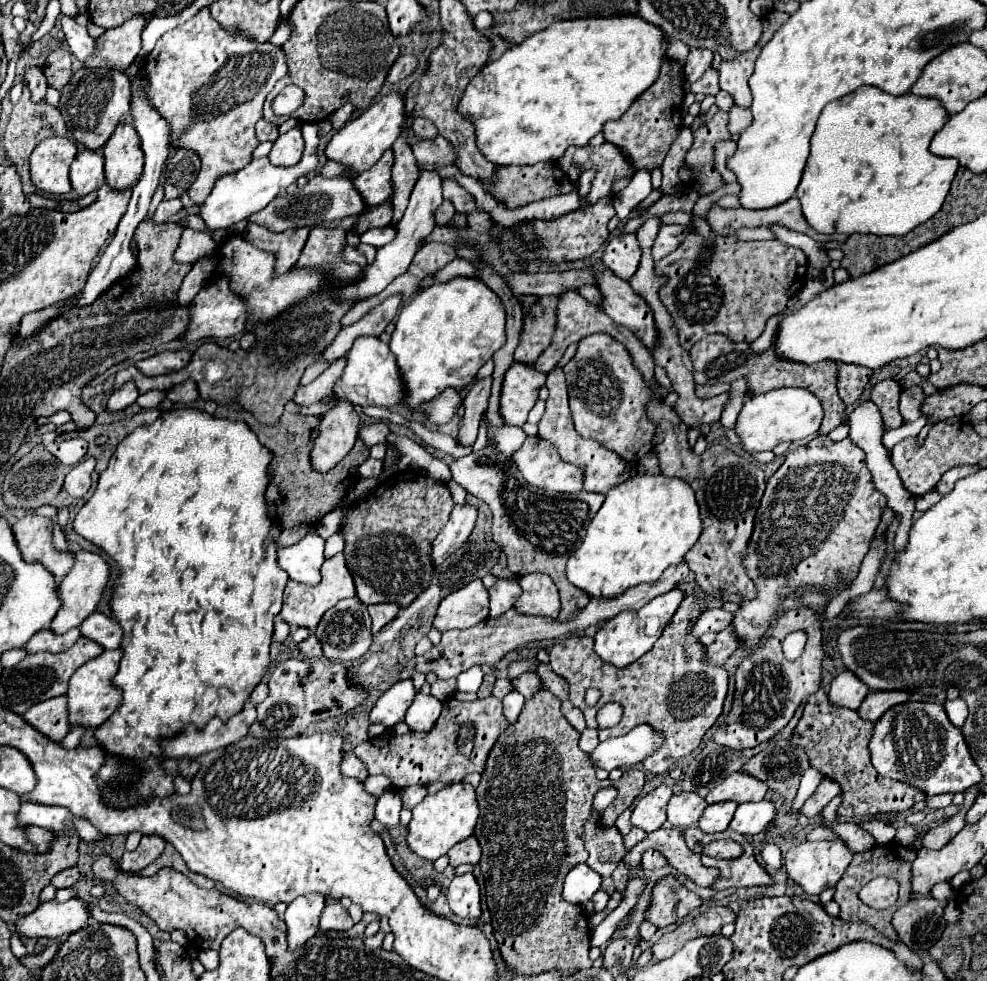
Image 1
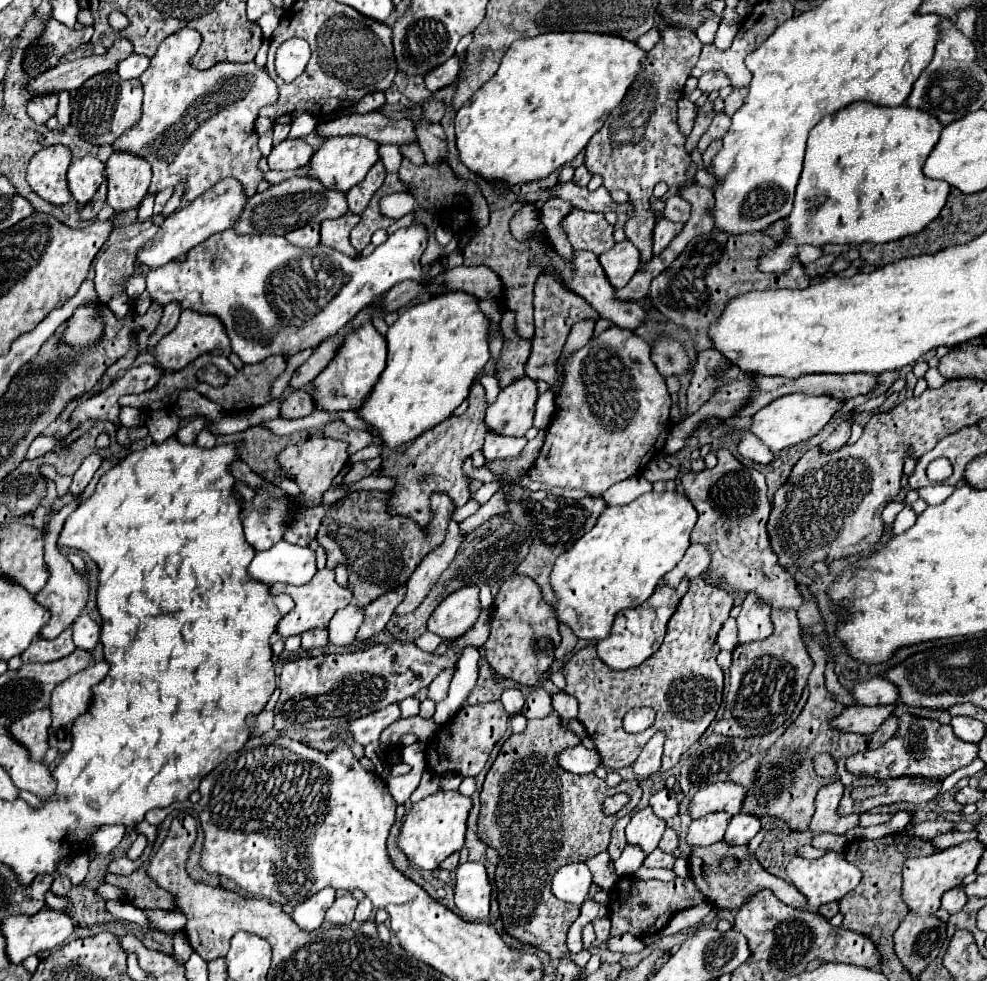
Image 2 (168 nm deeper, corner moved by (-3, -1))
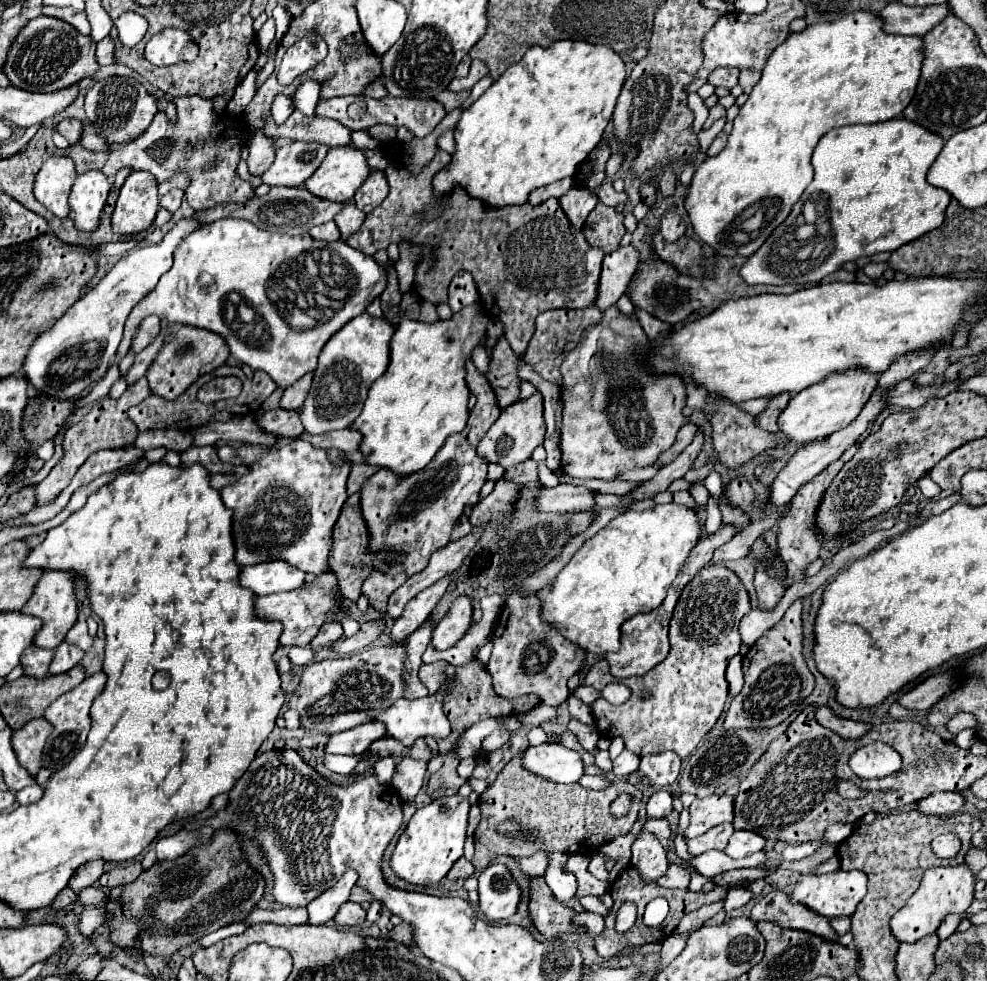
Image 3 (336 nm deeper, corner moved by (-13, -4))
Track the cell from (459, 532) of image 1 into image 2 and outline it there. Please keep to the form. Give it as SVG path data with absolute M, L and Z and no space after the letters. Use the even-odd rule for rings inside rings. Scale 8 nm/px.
M450 520L448 532L446 532L446 540L438 548L434 548L428 556L424 556L424 560L420 562L420 566L412 574L410 582L406 584L406 588L408 588L406 596L398 604L394 614L408 614L408 612L416 610L416 606L426 598L430 588L438 582L440 574L452 562L452 558L454 558L456 550L460 548L460 544L464 542L464 538L466 538L466 534L460 530L458 522Z

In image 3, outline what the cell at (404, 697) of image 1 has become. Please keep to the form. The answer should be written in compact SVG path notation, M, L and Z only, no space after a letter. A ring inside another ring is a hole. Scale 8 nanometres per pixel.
M362 723L354 729L350 729L350 731L330 735L324 749L330 755L360 755L376 739L380 739L384 735L386 735L384 725L380 725L380 723Z

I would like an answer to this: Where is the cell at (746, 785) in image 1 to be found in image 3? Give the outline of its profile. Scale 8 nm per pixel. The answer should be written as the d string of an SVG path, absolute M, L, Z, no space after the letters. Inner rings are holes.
M710 795L706 799L696 799L690 805L690 825L684 831L684 839L700 837L708 829L730 823L734 819L734 801L728 795Z

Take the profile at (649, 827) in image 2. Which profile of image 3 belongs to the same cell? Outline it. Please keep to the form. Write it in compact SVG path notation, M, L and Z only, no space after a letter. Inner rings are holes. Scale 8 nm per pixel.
M640 833L632 843L630 865L638 869L644 883L656 883L668 869L666 849L652 833Z

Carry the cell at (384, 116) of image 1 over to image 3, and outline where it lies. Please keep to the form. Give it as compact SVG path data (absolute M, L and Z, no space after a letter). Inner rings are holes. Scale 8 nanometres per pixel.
M334 147L328 151L316 173L304 181L304 187L316 197L346 203L370 175L370 167L360 149Z

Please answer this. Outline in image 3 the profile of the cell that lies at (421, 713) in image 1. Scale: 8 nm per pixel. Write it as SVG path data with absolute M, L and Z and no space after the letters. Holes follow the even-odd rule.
M324 755L324 765L330 769L330 771L338 771L338 773L350 773L356 763L360 761L362 757L334 757L334 755Z

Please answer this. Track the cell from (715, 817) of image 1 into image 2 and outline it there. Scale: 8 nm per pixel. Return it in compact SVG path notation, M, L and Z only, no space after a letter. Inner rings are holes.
M714 812L714 814L706 814L706 818L694 820L690 824L690 830L688 830L688 836L686 836L688 844L708 846L708 844L714 844L714 842L722 840L730 818L732 818L732 814Z

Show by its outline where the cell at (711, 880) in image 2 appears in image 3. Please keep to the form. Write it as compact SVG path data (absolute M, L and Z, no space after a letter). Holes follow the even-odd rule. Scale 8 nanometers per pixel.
M772 891L758 901L751 910L751 918L755 922L778 923L784 929L814 933L826 941L838 941L838 933L830 927L830 919L820 917L802 905L792 905L782 891Z

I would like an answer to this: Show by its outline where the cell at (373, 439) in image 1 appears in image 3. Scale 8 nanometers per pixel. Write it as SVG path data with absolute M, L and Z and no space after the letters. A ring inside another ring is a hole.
M340 429L340 431L330 431L326 435L306 435L302 433L300 439L304 441L310 441L310 445L314 447L320 447L320 449L342 449L346 453L350 451L356 451L360 441L362 441L362 435L358 431L352 431L352 429Z

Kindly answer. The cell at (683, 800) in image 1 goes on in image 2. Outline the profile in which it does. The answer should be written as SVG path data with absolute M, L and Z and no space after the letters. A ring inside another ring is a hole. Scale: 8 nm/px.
M660 790L656 794L652 794L650 798L650 806L654 810L656 816L660 816L662 820L670 820L680 816L680 802L676 800L676 794L672 790Z

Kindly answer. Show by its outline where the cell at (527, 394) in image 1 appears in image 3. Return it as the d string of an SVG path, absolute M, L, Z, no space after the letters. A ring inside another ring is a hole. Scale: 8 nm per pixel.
M534 393L526 401L512 403L500 413L494 427L490 427L490 431L478 443L478 457L482 457L488 463L498 463L504 469L510 469L532 457L532 451L544 441L544 431L546 427L542 417L542 395Z

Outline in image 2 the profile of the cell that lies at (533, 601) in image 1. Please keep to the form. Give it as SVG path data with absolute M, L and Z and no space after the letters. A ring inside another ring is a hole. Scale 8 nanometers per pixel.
M512 574L494 598L494 622L484 644L484 656L496 672L496 678L512 678L526 686L536 686L550 668L558 644L560 632L556 610L544 602L542 590L532 578Z

